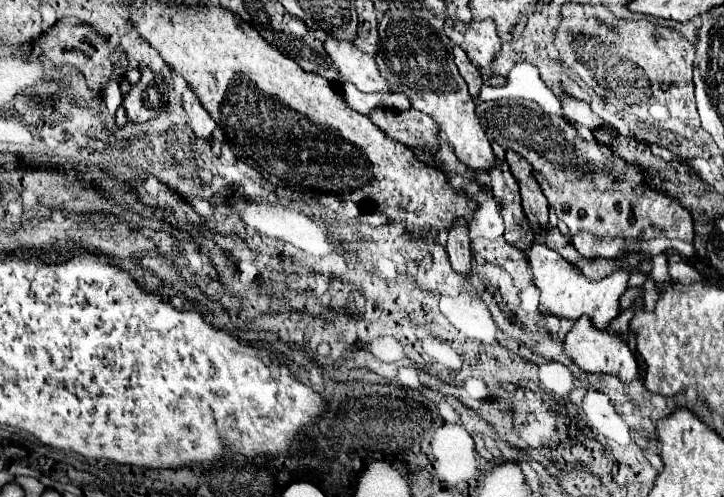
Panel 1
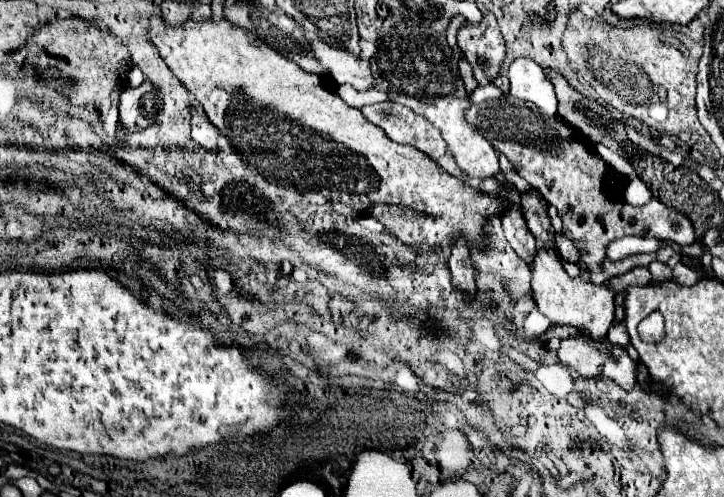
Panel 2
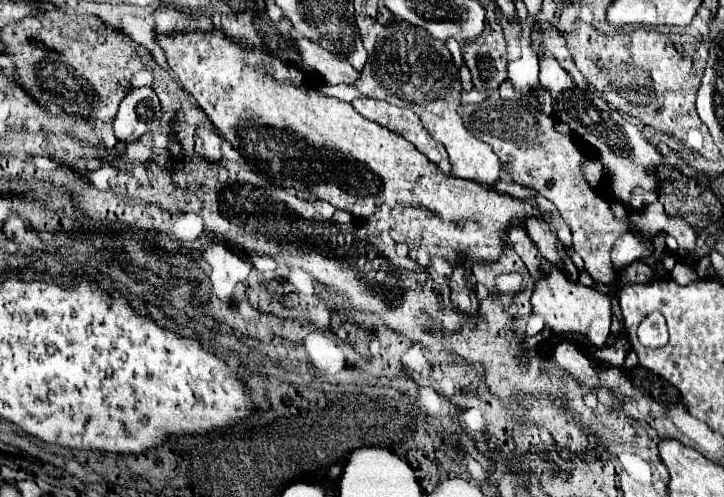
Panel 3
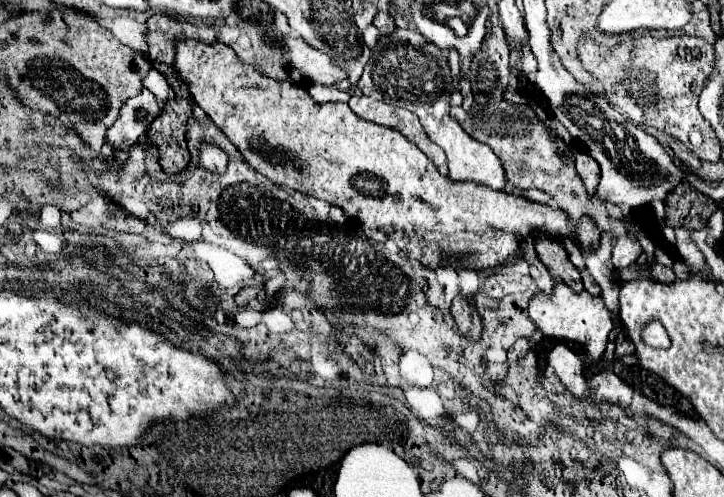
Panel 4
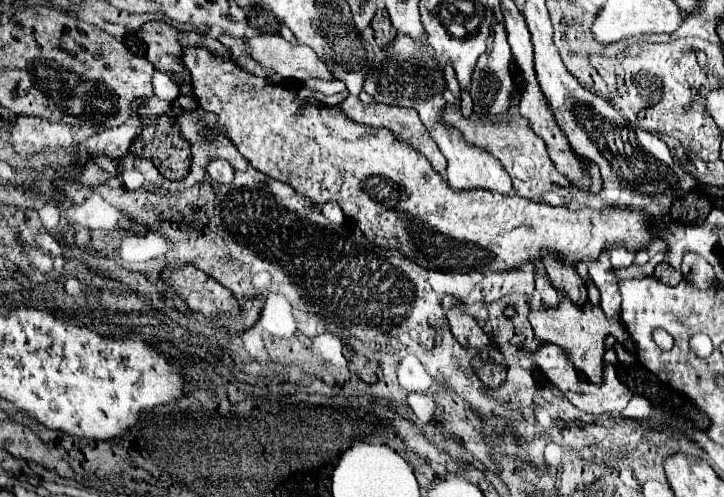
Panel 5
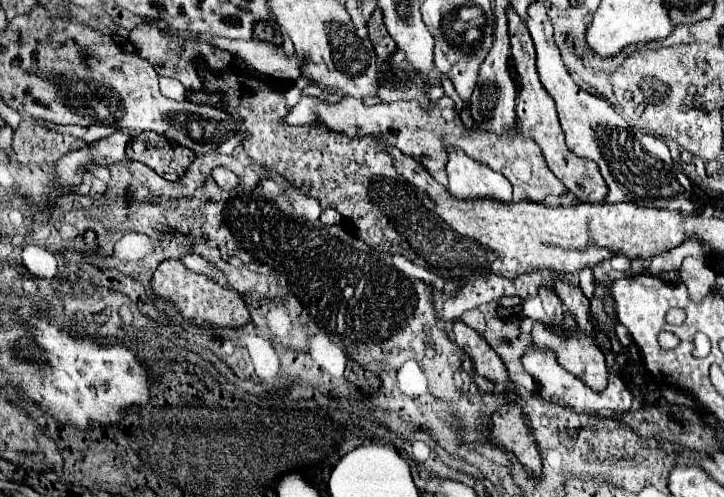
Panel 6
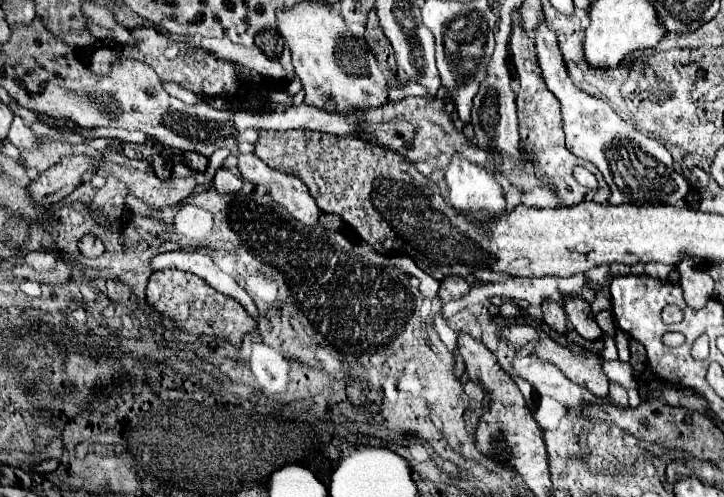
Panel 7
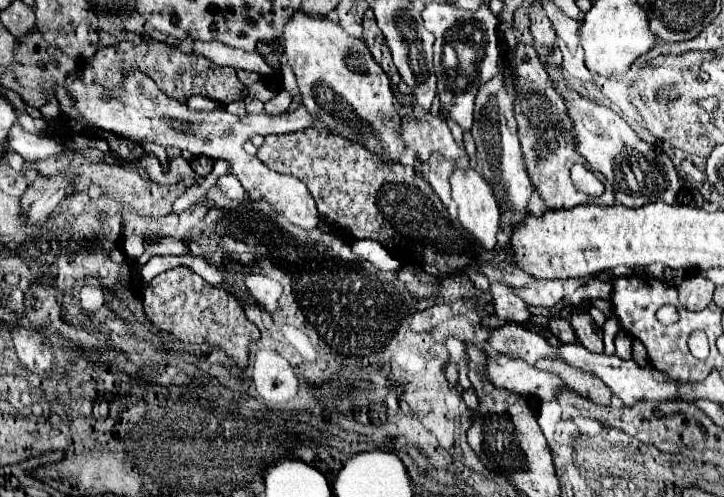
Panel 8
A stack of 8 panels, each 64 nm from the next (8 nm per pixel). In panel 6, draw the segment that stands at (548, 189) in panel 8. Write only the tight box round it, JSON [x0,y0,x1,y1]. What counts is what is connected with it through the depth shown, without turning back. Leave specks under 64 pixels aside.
[508,8,608,202]

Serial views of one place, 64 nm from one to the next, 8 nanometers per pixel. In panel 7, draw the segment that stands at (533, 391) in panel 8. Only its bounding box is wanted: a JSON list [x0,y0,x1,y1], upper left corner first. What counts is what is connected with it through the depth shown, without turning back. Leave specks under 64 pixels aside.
[512,356,602,408]

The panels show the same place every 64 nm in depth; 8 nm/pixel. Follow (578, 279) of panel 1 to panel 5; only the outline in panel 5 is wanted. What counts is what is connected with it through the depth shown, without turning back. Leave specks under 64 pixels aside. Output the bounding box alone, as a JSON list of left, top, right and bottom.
[530,296,629,384]

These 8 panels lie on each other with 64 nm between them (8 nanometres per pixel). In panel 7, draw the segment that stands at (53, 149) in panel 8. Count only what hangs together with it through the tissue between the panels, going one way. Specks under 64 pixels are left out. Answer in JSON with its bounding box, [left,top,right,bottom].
[8,116,38,150]

